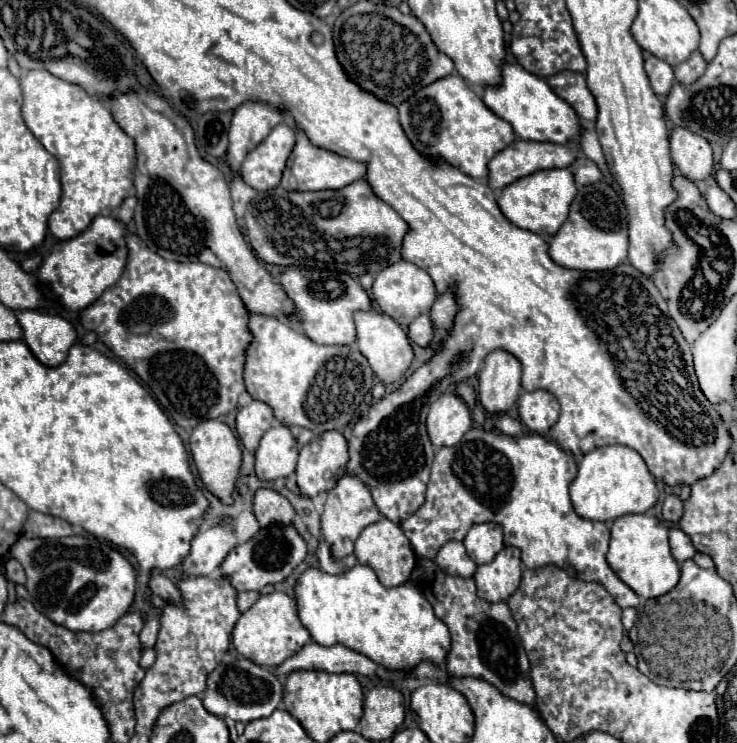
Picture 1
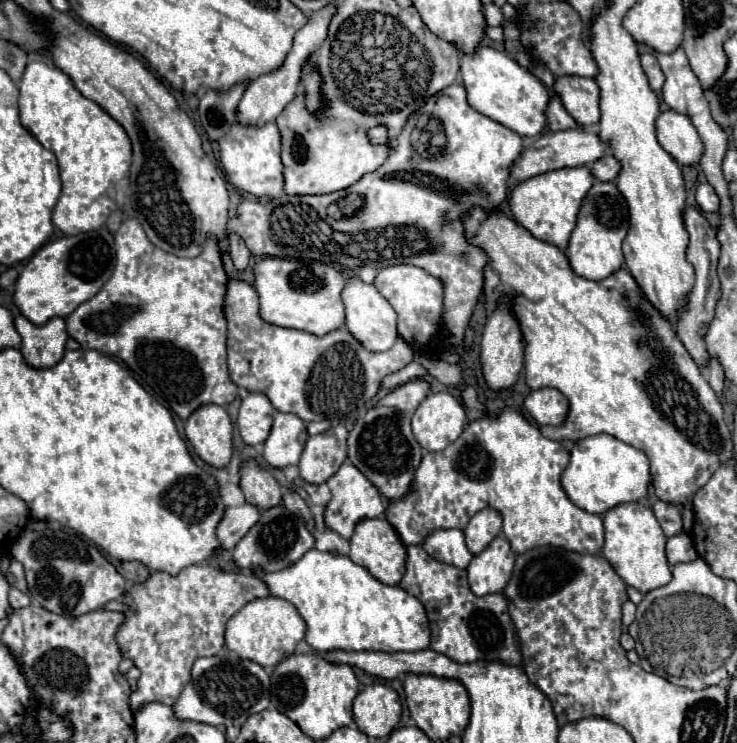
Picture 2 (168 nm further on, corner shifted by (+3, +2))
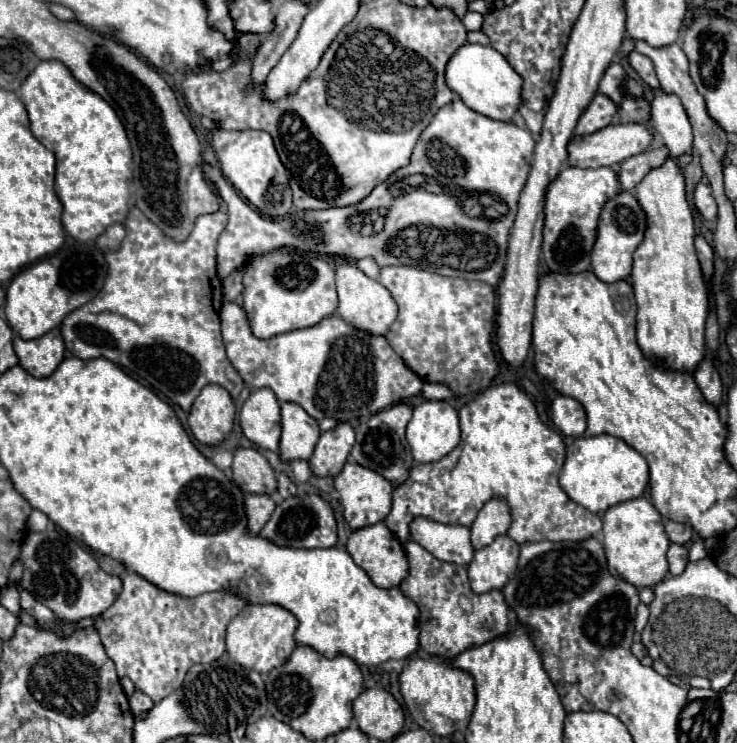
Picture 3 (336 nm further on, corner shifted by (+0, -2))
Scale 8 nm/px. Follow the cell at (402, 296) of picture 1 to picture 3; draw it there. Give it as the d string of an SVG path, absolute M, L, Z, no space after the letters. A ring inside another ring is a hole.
M383 267L379 283L393 295L399 313L387 341L401 361L427 383L441 383L455 395L487 389L499 373L491 343L495 329L495 287L481 281L453 279L417 267Z

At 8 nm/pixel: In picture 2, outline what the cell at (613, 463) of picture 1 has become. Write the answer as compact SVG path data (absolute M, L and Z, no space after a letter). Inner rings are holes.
M606 433L578 441L570 453L570 463L562 473L562 487L568 499L576 507L596 515L602 515L616 505L644 499L648 493L648 485L650 471L646 455L636 447L622 443L620 439L614 439Z

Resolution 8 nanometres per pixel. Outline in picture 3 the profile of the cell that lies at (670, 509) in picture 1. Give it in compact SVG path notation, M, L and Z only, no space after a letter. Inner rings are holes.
M665 521L665 531L671 539L671 543L679 543L679 545L685 545L693 539L693 529L689 525L683 525L683 523L675 523L675 521Z

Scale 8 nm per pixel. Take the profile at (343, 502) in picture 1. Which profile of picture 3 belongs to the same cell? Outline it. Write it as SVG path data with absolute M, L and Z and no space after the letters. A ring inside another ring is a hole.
M347 461L343 471L335 477L335 489L341 495L341 505L343 505L343 515L345 521L349 523L351 529L361 529L367 525L373 525L377 521L383 521L387 513L391 511L391 493L393 493L393 483L381 477L379 473L361 467L355 461Z

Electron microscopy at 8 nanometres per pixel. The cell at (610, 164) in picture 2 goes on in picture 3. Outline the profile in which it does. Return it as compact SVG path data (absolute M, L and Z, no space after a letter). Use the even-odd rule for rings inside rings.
M655 145L651 147L649 151L641 153L641 155L635 155L635 157L629 157L621 163L619 167L619 181L621 181L621 187L625 191L629 191L631 195L635 193L635 185L641 183L641 179L655 167L661 167L669 157L669 149L665 145Z

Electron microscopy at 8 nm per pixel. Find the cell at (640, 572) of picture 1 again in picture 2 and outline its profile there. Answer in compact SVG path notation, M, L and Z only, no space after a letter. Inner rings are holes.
M624 503L610 509L604 515L604 533L606 541L602 555L614 567L616 575L624 579L626 585L636 587L642 593L648 593L666 585L672 579L672 569L664 553L666 535L646 503Z

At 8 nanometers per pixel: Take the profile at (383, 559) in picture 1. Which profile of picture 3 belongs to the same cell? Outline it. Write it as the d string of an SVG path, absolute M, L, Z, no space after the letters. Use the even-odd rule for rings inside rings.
M379 521L375 525L369 525L369 527L355 529L349 535L349 541L347 541L347 553L353 557L353 561L361 569L365 569L369 579L381 589L397 587L405 579L405 575L409 573L409 563L407 563L405 549L399 543L399 539L387 529L387 525L383 521Z

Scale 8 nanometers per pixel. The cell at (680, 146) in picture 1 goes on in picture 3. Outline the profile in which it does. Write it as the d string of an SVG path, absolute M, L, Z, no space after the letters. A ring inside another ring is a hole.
M659 93L649 103L649 123L655 127L661 141L669 147L673 157L693 151L693 133L691 123L685 115L685 109L677 95Z

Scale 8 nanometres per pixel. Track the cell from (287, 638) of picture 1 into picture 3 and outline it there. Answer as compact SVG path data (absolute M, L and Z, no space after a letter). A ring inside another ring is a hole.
M245 605L243 611L227 625L227 653L241 667L249 667L259 673L269 673L289 659L295 649L293 633L297 629L297 619L279 605Z

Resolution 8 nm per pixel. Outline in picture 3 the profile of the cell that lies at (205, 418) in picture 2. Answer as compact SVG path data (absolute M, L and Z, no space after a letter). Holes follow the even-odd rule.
M205 385L193 401L189 413L189 427L197 441L203 445L219 445L227 431L233 427L235 405L221 385Z

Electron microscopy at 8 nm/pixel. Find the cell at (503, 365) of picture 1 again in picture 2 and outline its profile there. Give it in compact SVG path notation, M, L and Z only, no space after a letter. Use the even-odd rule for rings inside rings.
M504 299L488 317L488 323L486 323L484 335L482 335L482 343L480 343L480 363L482 363L484 381L492 391L508 389L520 377L520 371L524 365L524 343L522 343L522 333L520 333L518 321L510 313L508 299Z

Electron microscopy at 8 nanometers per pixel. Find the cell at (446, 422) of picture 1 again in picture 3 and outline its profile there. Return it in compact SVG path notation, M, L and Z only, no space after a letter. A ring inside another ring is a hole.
M423 401L413 409L413 417L407 425L407 443L417 463L433 463L443 459L459 443L459 415L447 401Z

